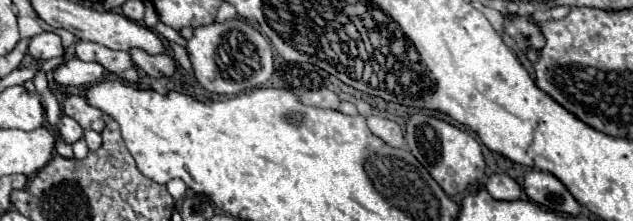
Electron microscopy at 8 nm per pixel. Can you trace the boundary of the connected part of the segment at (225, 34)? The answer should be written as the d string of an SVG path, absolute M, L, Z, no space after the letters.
M241 17L195 27L193 37L185 45L185 51L199 85L219 95L237 95L241 91L261 87L275 71L269 39Z

